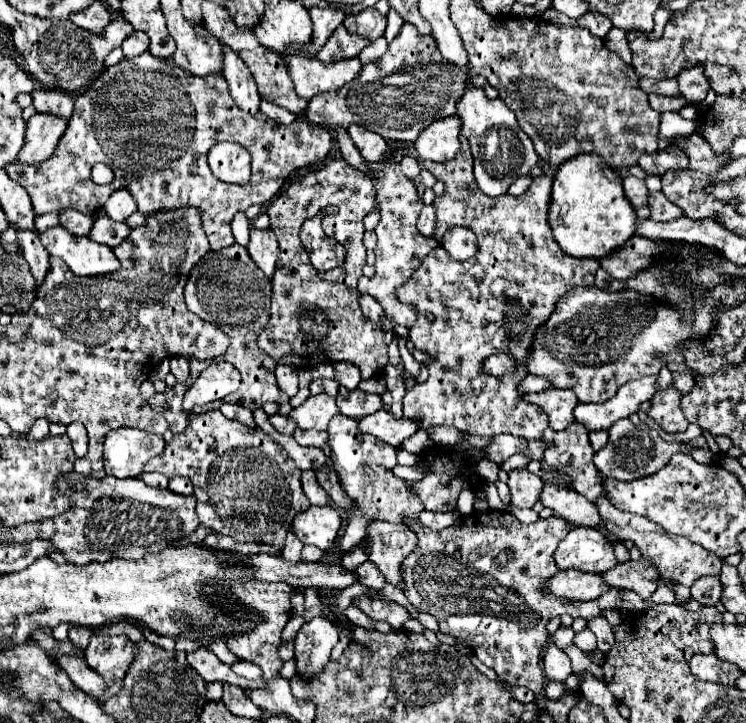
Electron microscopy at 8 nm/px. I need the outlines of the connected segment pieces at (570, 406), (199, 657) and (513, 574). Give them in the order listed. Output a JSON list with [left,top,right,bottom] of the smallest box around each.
[[524,387,578,431],[188,647,244,687],[402,511,622,695]]

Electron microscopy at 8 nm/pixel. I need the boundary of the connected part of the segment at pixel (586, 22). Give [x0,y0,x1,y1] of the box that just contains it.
[578,11,612,39]

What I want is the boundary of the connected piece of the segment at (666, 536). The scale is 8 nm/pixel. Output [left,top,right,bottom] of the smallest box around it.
[596,495,722,587]

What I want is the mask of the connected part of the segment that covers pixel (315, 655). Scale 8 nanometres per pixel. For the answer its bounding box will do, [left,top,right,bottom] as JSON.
[296,617,338,675]

